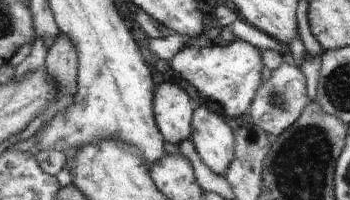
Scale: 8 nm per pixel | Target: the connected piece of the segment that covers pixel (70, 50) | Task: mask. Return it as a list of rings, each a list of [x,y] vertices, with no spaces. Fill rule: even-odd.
[[[63,31],[59,33],[57,41],[47,49],[44,66],[49,72],[53,73],[53,77],[57,79],[57,83],[61,83],[61,97],[59,98],[58,104],[62,111],[67,111],[69,107],[73,107],[75,104],[75,93],[77,93],[78,87],[79,53],[77,53],[73,41]]]

